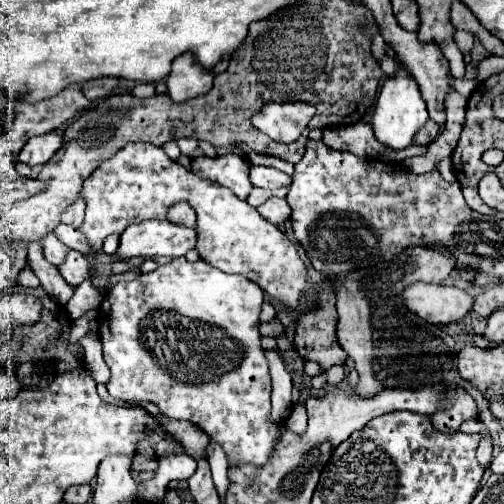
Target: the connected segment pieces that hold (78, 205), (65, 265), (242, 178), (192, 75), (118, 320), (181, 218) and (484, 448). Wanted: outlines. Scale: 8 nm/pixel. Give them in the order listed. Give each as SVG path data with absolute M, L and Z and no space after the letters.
M80 196L74 204L70 204L70 206L62 212L60 220L62 220L64 224L70 224L70 226L74 226L74 228L80 228L82 220L84 220L84 210L86 210L86 204L84 204L84 198Z
M70 250L64 258L64 262L58 266L60 274L64 276L64 280L76 288L84 278L88 278L88 260L84 254L76 252L76 250Z
M224 154L216 158L208 156L194 156L192 158L192 172L200 178L208 178L216 184L230 188L240 200L246 200L252 184L248 180L248 164L242 160L240 154Z
M182 54L172 62L166 86L168 96L174 102L186 102L200 94L206 94L212 88L212 72L196 64L192 54Z
M184 256L172 258L154 272L140 274L128 284L116 284L102 300L98 318L104 362L112 372L106 384L108 394L118 400L150 402L168 418L192 422L224 448L228 466L264 464L282 430L270 420L270 368L258 332L262 302L264 292L256 282L220 272L202 258L196 262L188 262Z
M176 202L172 208L168 208L168 216L170 222L194 228L196 226L196 214L192 210L192 206L188 202Z
M488 432L480 434L480 436L482 436L482 440L480 440L480 446L478 446L478 462L486 468L492 462L492 438L488 436Z

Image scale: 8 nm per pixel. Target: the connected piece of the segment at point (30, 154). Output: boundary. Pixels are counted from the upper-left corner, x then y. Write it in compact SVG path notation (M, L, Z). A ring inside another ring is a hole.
M48 132L42 136L32 136L20 152L20 162L28 166L46 164L64 144L64 138L58 132Z

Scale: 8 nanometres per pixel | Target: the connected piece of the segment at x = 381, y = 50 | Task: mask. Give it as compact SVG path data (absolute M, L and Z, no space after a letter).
M380 34L372 36L372 56L374 56L376 62L380 62L386 56L386 42Z

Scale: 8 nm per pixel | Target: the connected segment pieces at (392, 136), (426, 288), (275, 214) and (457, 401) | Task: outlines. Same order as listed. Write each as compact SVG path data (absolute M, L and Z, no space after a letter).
M406 70L388 78L382 84L378 98L376 98L376 108L374 108L372 118L370 118L370 126L374 130L374 136L382 144L388 144L396 152L408 148L410 144L414 144L414 136L426 124L426 120L428 120L428 110L426 110L424 98L420 96L418 86L414 84L414 80L408 76Z
M424 282L408 286L404 290L404 302L422 320L442 326L464 320L474 306L474 298L458 286Z
M272 196L264 204L260 204L258 212L260 212L262 218L266 218L268 222L272 222L276 226L282 224L282 222L286 222L290 218L290 206L288 206L288 202L284 198L276 198L276 196Z
M450 386L446 390L446 408L430 416L432 426L446 434L458 430L460 424L468 418L478 418L478 410L476 410L476 402L472 400L472 396L460 386L456 388Z

